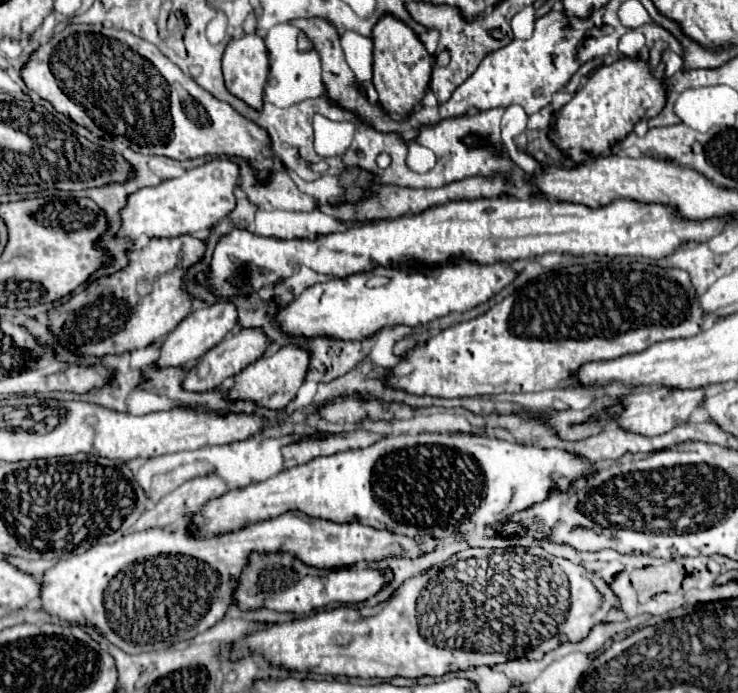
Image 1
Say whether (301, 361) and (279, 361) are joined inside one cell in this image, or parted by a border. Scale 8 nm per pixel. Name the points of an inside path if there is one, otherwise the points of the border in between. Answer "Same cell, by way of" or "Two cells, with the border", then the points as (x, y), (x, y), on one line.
Same cell, by way of (301, 362)

